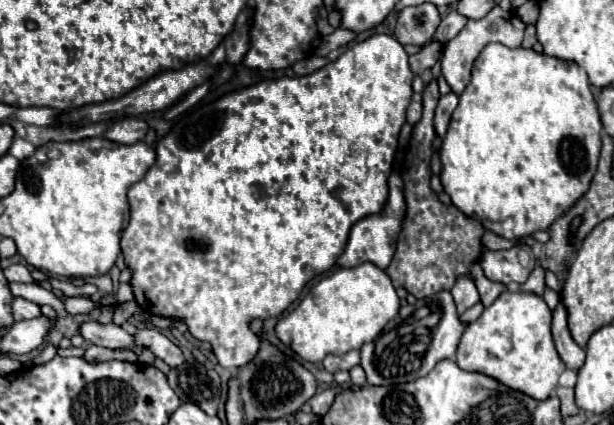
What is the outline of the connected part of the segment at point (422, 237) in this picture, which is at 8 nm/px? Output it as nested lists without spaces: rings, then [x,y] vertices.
[[[431,80],[431,84],[423,92],[423,118],[413,126],[413,136],[411,136],[409,156],[407,156],[407,172],[403,174],[403,182],[405,182],[405,188],[403,188],[405,218],[403,218],[401,232],[399,232],[399,238],[397,238],[397,252],[395,252],[391,264],[385,270],[395,286],[405,288],[415,298],[427,298],[427,296],[433,296],[435,292],[451,290],[459,276],[467,276],[467,278],[473,280],[471,266],[481,258],[481,252],[485,248],[483,246],[483,234],[485,234],[483,226],[477,220],[467,218],[465,214],[461,214],[455,206],[445,206],[429,186],[429,178],[431,178],[429,162],[431,162],[431,152],[433,152],[431,144],[433,144],[433,138],[435,138],[433,114],[435,114],[435,108],[437,108],[437,100],[439,100],[437,82]]]

